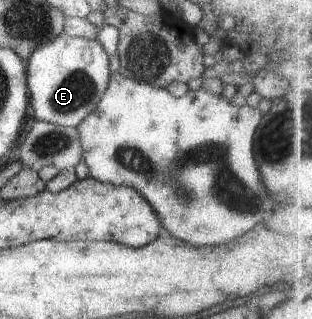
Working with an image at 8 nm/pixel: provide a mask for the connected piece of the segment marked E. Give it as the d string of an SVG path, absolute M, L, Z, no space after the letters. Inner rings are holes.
M58 35L36 47L26 59L26 87L35 120L68 129L76 128L96 107L108 87L111 72L109 55L96 39Z

